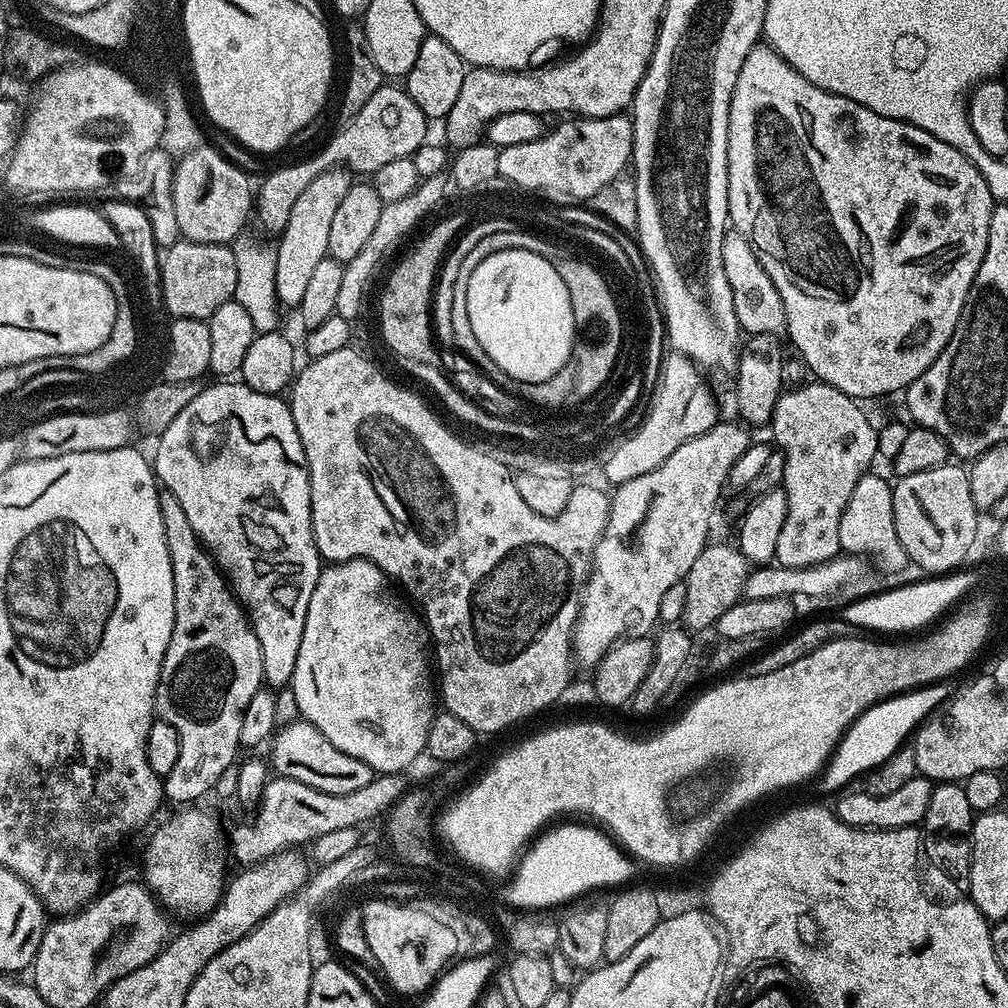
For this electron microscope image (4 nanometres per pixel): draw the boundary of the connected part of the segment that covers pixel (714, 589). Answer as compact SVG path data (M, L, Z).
M715 542L705 544L702 554L698 554L694 566L690 566L688 575L683 579L686 586L683 627L696 633L703 628L711 629L716 625L718 618L722 618L722 614L726 614L726 610L730 610L730 606L737 604L744 596L744 583L749 571L750 563L736 546L731 543L730 545L715 544Z

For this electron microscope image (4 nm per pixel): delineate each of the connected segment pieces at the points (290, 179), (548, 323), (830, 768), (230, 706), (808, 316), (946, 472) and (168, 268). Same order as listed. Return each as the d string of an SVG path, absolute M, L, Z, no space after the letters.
M385 83L374 95L347 121L348 125L325 146L321 152L313 154L309 160L300 160L297 164L288 164L277 172L272 172L261 184L254 196L254 216L260 219L268 228L273 228L276 234L283 232L290 218L290 210L294 210L294 202L318 174L328 172L337 166L343 166L349 173L365 172L371 174L382 170L386 162L394 162L394 158L406 158L422 147L429 139L428 117L418 110L414 98L405 92L403 87Z
M518 249L490 254L490 258L478 262L478 270L470 274L469 286L464 297L464 308L469 311L469 323L477 341L482 344L485 353L505 371L509 381L546 382L569 367L576 343L574 310L570 306L570 293L566 291L566 282L562 282L555 263L549 257Z
M951 679L939 680L937 684L926 684L922 688L913 688L910 692L902 692L898 696L892 696L889 700L883 700L868 708L858 717L845 732L840 743L836 745L827 764L819 773L820 788L824 792L836 792L847 789L848 784L857 778L876 768L890 754L894 754L899 748L905 747L904 740L913 735L916 729L937 711L953 695L954 687Z
M161 491L160 509L162 530L166 530L166 550L170 550L170 570L174 574L174 630L170 634L170 646L166 646L158 678L155 715L178 730L180 743L178 762L174 770L163 777L164 800L180 804L176 806L188 806L196 802L199 796L206 795L215 786L216 779L237 763L236 752L241 751L242 714L246 714L250 698L254 698L264 684L262 646L258 646L258 638L248 622L248 614L236 599L224 573L200 543L198 534L194 534L194 526L190 526L178 498Z
M757 42L742 70L738 70L738 82L734 82L734 94L730 98L728 119L728 218L731 227L750 242L762 270L770 274L774 290L782 294L782 306L786 310L786 336L792 339L802 359L808 363L817 381L842 390L847 396L865 402L871 396L884 396L887 392L903 393L942 354L950 342L960 321L964 303L974 274L982 266L986 254L990 218L994 201L986 178L954 146L926 134L913 124L907 124L882 114L874 114L866 106L850 98L842 98L833 92L814 86L798 70L794 70L767 43Z
M955 463L922 470L922 474L901 476L892 490L898 542L902 542L909 561L917 564L924 574L947 574L959 569L976 540L978 509L970 494L970 478L967 471Z
M183 238L163 249L159 257L161 294L169 317L181 320L209 320L222 306L233 299L238 286L238 262L233 249L227 244L194 242Z

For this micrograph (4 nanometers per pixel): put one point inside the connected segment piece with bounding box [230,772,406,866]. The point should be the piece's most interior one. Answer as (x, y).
(289, 813)

